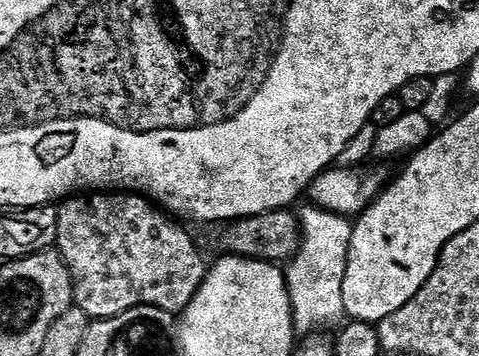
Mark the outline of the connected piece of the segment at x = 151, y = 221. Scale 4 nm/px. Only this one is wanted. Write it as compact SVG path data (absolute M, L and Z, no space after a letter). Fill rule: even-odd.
M94 192L89 196L71 196L58 206L58 241L56 249L66 262L68 272L74 285L74 305L79 306L92 320L115 318L137 306L155 306L167 310L169 314L181 315L188 308L190 301L196 296L200 284L206 279L207 263L202 263L202 254L190 234L169 213L163 212L155 203L129 192Z

